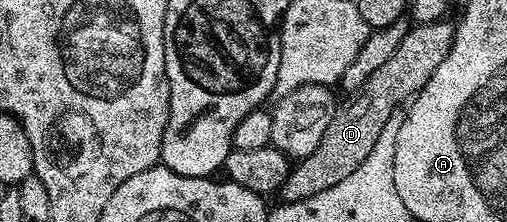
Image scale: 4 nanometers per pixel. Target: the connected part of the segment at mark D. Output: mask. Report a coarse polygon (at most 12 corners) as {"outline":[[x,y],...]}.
{"outline":[[450,20],[400,48],[335,105],[316,152],[282,185],[303,202],[356,172],[388,116],[444,64]]}

